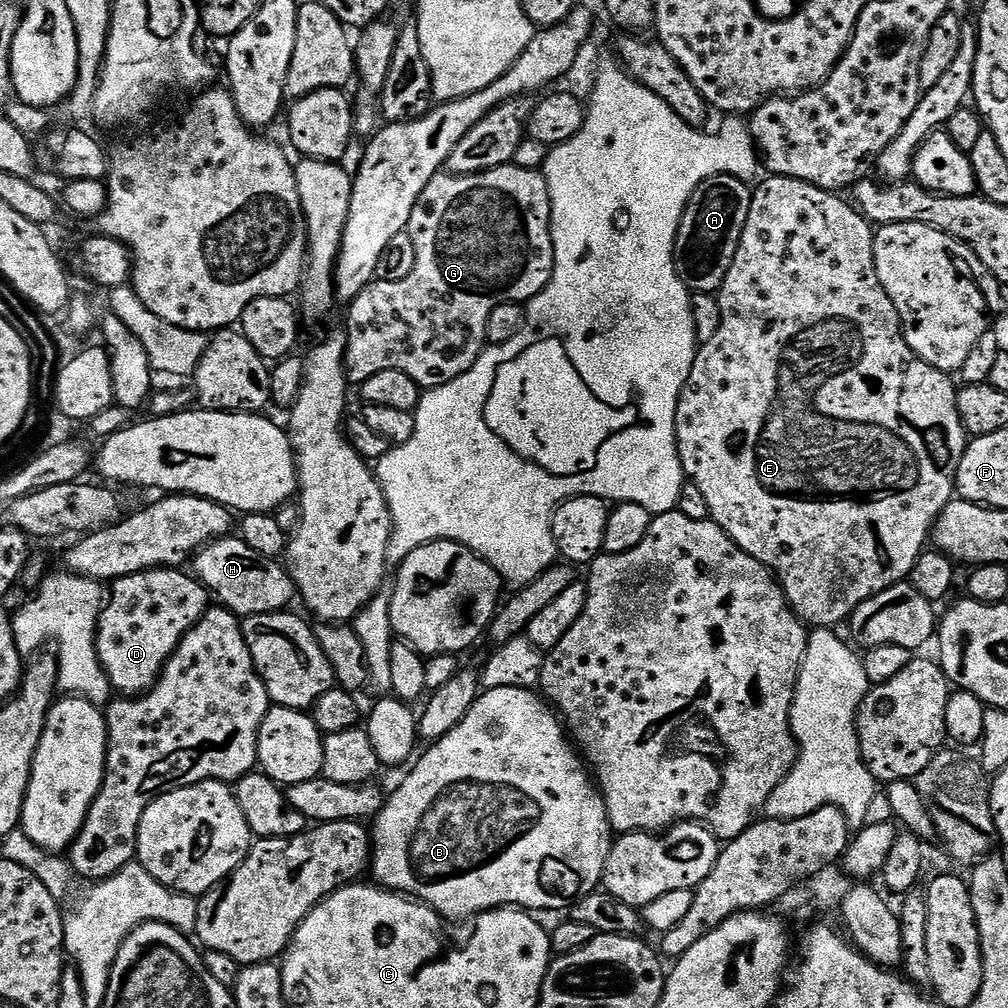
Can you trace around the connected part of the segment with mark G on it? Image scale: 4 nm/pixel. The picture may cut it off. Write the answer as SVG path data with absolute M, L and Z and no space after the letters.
M504 164L500 168L491 168L489 172L479 172L473 176L453 176L437 174L422 190L414 210L410 214L410 222L406 229L410 242L414 242L414 270L402 278L402 282L382 282L373 279L347 305L348 332L344 342L344 375L352 386L359 386L381 370L402 370L402 374L410 374L421 389L437 388L454 378L458 378L480 357L486 347L486 318L490 318L490 310L499 304L527 302L543 290L552 277L554 266L554 246L552 245L552 207L550 194L544 181L543 171L522 170L517 164Z

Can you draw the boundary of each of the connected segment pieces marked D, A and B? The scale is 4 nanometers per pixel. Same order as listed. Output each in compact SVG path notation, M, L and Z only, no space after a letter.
M150 568L146 572L135 572L121 580L111 581L106 603L100 610L100 620L96 624L96 657L100 669L117 693L131 698L147 692L156 683L157 676L180 644L180 639L200 621L202 614L210 607L208 589L195 575L185 572L175 568Z
M711 176L694 190L680 219L674 242L674 266L689 293L719 293L730 270L730 262L734 262L734 254L750 214L753 189L748 186L737 176Z
M514 686L481 691L470 706L466 718L462 718L462 722L458 722L458 726L454 726L450 734L429 743L425 748L428 749L424 753L423 751L419 753L420 761L418 756L415 763L411 765L412 773L393 792L390 792L379 814L370 824L370 876L372 872L371 879L379 887L387 888L389 892L399 892L401 896L427 904L445 921L464 920L467 916L475 918L492 908L509 906L521 910L535 910L537 913L548 912L551 908L567 909L573 902L579 901L601 887L608 849L614 843L614 833L608 825L604 798L600 795L599 787L594 783L585 761L570 743L565 725L543 695L537 694L531 688Z

